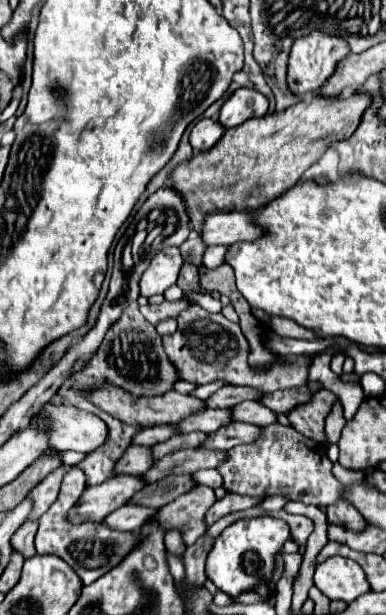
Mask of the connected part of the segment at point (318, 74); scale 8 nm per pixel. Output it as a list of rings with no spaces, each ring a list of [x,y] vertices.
[[[312,32],[310,36],[298,38],[292,44],[290,50],[290,58],[288,58],[288,74],[286,74],[286,84],[290,88],[290,92],[294,96],[302,96],[302,94],[310,94],[318,88],[322,88],[322,84],[334,74],[338,62],[348,56],[348,46],[342,38],[334,38],[328,34],[320,34],[320,32]]]

